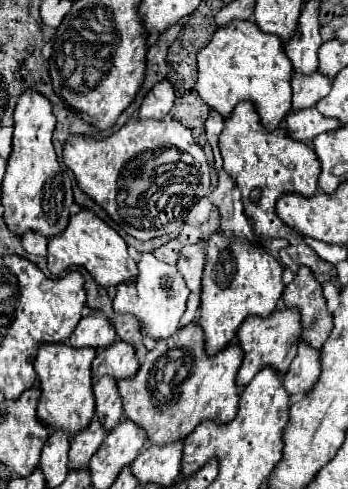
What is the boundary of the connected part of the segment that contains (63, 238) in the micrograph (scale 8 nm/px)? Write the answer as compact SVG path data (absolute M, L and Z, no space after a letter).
M80 211L76 215L72 215L64 233L60 237L48 241L50 273L54 277L60 277L70 267L84 267L94 277L94 281L104 289L118 287L122 283L132 283L138 275L136 263L134 263L134 259L130 259L124 239L112 227L108 227L102 219L98 219L92 211Z

